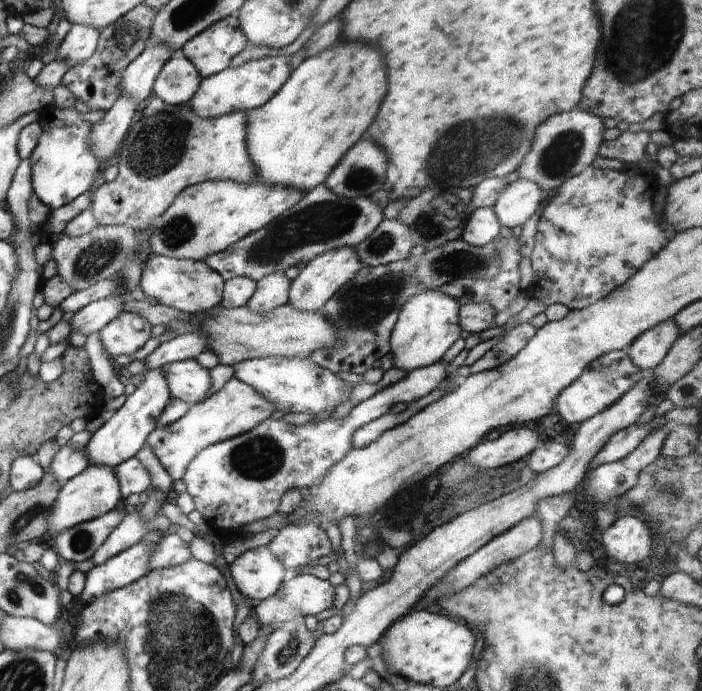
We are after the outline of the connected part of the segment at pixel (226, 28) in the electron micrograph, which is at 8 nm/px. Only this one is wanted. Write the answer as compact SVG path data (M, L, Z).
M232 14L191 38L181 48L181 54L194 64L202 79L228 68L232 58L249 45L240 25L237 15Z

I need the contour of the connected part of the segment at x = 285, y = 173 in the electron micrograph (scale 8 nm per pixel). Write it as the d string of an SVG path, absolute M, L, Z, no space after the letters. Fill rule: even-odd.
M339 40L327 51L305 58L291 72L288 80L266 104L247 111L247 147L257 170L255 182L265 187L284 187L310 192L325 182L343 156L368 130L388 90L386 64L378 48L364 46L362 42Z

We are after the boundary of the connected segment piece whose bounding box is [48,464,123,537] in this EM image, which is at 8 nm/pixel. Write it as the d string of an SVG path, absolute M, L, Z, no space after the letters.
M88 464L83 472L61 486L58 500L52 506L52 514L50 514L50 520L48 520L48 533L52 537L58 536L60 532L66 532L68 528L74 528L82 522L99 518L116 509L122 498L120 482L118 482L114 470L106 468L106 466Z

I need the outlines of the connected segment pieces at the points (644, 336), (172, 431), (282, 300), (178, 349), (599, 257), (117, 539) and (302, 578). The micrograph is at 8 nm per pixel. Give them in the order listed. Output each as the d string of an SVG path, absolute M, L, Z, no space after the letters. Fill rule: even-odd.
M670 319L643 332L626 351L630 360L646 373L662 362L679 334L674 321Z
M234 377L216 394L191 405L190 410L176 422L155 427L145 444L152 448L154 455L173 481L177 481L184 477L186 466L200 450L247 433L263 420L269 419L275 410L274 403L261 397L249 384Z
M285 273L267 274L255 283L254 294L246 304L252 312L267 313L288 304L291 280Z
M188 332L174 336L172 340L161 343L146 359L146 370L163 368L174 362L196 359L208 350L207 339L200 332Z
M590 165L581 173L563 182L552 196L550 200L544 204L540 218L538 220L535 246L531 256L532 269L534 271L534 279L531 285L526 288L527 292L533 298L537 298L546 305L554 303L563 304L569 309L583 309L595 303L597 300L604 298L610 294L615 288L621 287L633 274L636 274L674 235L673 228L665 222L661 216L658 216L652 210L654 187L647 186L641 179L641 175L628 176L622 171L613 169L598 169Z
M138 509L130 513L125 512L122 522L108 534L108 539L98 548L91 560L96 565L103 564L112 556L141 542L142 538L151 531L161 531L164 535L172 529L170 520L163 513L158 514L154 520L146 522L142 520L142 514L139 514Z
M298 573L288 582L284 582L279 591L265 598L254 608L260 624L280 622L292 617L296 612L302 617L316 615L331 608L334 589L330 581L323 581L315 576Z

